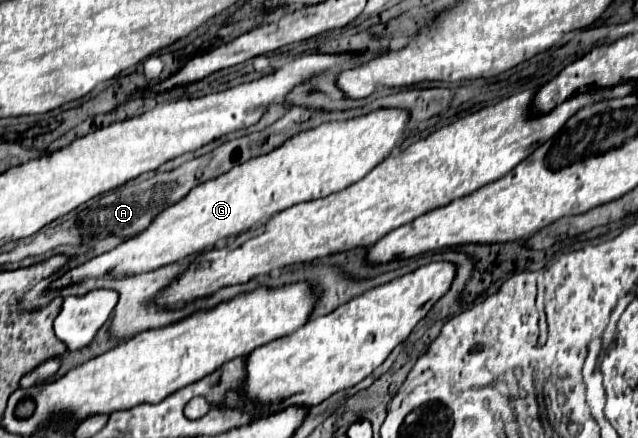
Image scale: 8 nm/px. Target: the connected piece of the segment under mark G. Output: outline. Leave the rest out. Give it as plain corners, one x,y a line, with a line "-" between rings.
374,110
358,118
326,122
314,130
300,132
270,154
252,158
218,178
198,184
174,206
156,214
148,228
126,238
116,248
68,270
56,278
50,288
66,288
100,276
136,276
158,270
166,264
182,262
190,254
208,252
220,240
238,236
294,204
326,198
358,182
402,144
406,126
408,114
404,110

